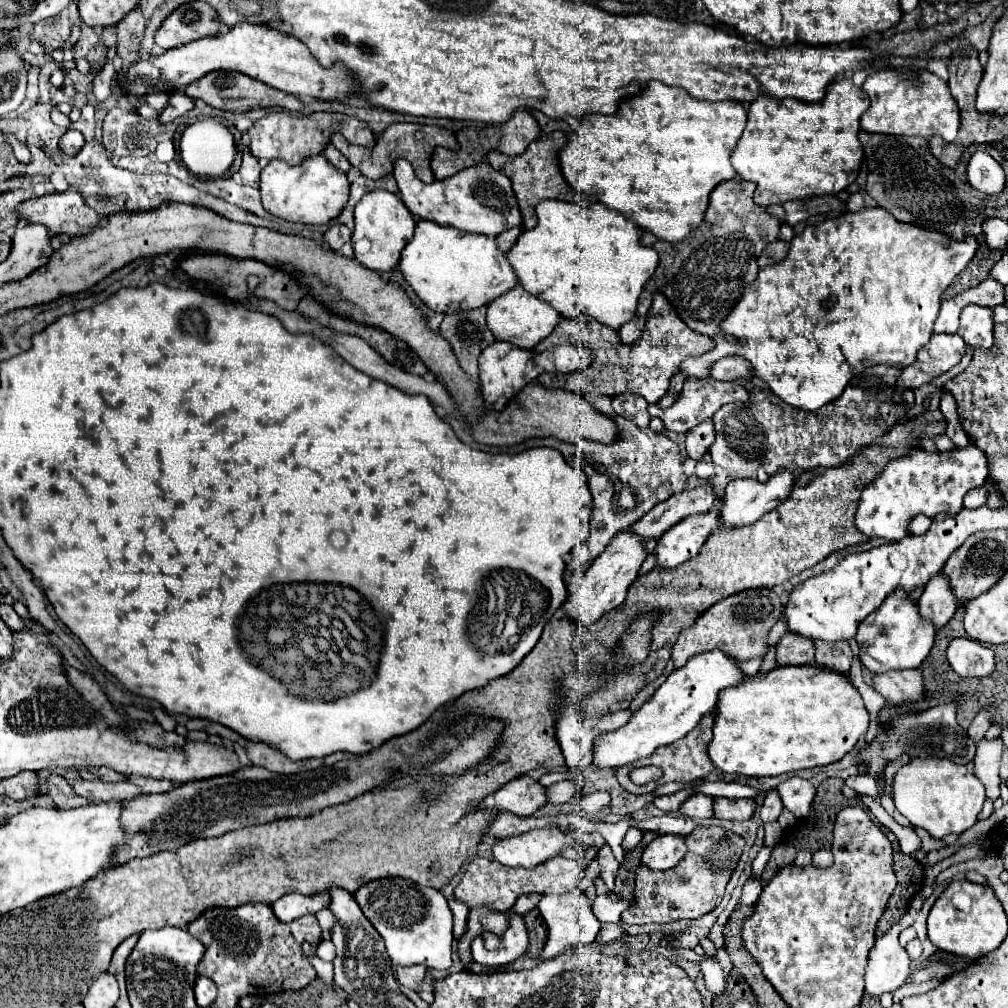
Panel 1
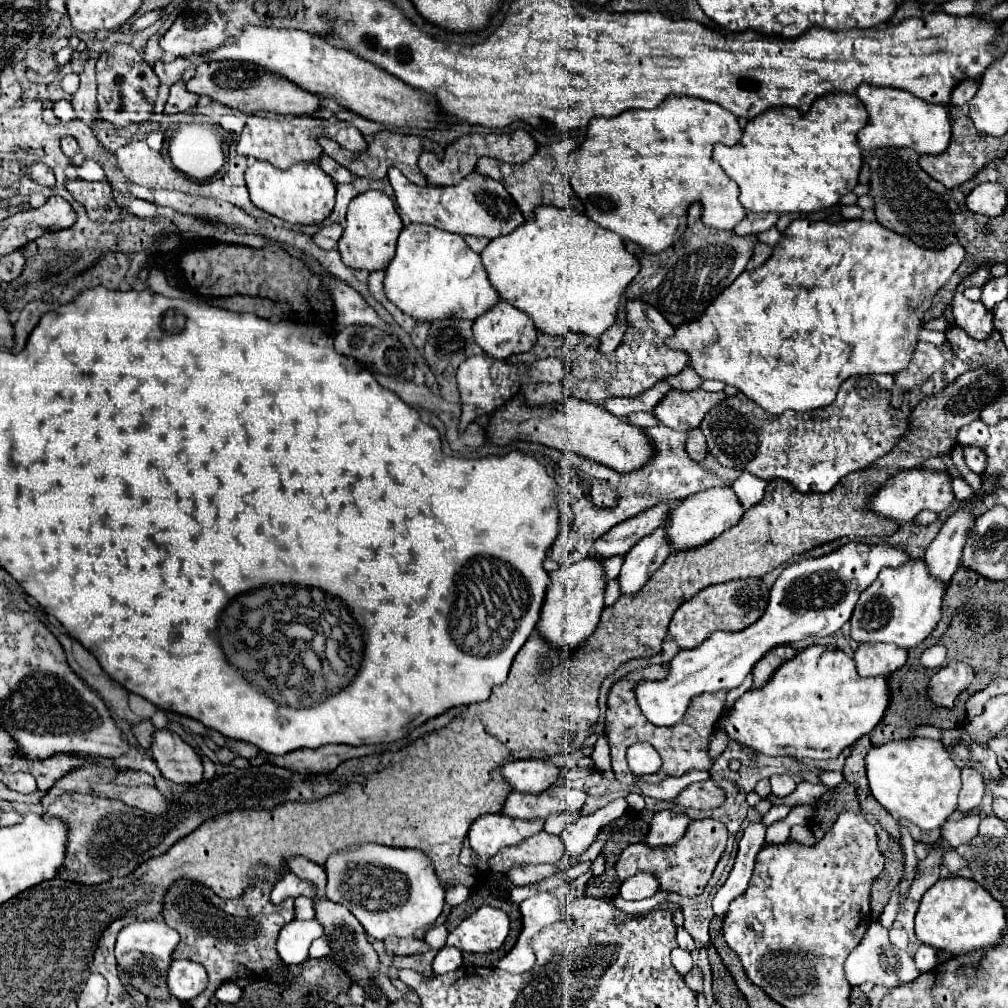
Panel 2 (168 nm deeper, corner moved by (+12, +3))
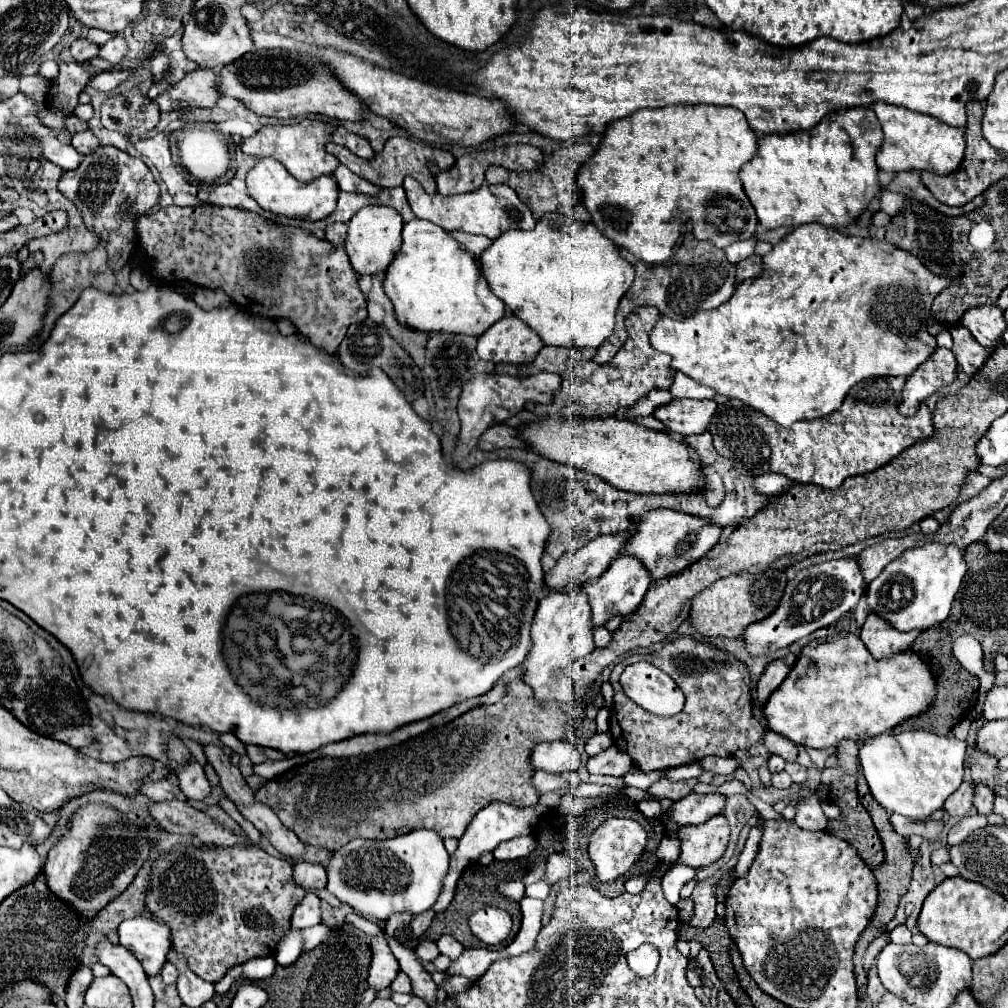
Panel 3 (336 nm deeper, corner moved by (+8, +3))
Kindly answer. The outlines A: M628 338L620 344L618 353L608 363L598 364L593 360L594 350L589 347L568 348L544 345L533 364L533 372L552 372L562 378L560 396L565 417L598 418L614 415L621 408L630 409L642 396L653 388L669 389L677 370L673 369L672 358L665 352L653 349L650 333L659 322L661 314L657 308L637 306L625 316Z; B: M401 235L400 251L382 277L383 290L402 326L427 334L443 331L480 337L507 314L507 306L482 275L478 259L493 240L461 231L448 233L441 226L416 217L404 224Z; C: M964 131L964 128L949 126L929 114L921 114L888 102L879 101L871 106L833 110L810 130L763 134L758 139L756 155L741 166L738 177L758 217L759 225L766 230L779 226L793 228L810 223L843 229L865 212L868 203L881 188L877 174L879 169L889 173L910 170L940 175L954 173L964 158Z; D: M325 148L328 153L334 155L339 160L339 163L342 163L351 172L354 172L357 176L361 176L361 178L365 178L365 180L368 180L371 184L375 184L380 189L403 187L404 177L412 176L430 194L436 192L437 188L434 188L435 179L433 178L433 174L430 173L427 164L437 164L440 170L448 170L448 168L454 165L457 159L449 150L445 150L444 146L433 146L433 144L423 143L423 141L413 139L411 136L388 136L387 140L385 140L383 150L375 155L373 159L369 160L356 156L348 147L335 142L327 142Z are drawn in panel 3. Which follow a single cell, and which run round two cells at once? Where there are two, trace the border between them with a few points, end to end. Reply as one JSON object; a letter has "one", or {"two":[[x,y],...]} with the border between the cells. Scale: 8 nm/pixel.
{"A":"one","B":{"two":[[451,233],[462,246],[477,258]]},"C":{"two":[[871,106],[882,130],[882,139],[874,157],[878,169]]},"D":"one"}

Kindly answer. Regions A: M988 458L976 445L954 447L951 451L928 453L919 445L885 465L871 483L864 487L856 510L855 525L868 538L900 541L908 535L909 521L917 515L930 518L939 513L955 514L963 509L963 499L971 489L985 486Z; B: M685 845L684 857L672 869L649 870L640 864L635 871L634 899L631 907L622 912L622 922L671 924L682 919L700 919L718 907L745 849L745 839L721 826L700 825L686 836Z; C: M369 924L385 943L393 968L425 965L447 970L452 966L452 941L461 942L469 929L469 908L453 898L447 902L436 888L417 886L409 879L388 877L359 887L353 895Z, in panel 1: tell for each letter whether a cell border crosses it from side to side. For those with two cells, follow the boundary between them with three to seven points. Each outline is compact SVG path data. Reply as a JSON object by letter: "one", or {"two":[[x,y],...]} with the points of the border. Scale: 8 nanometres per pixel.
{"A":"one","B":"one","C":{"two":[[449,902],[448,907],[452,915],[452,935],[454,938]]}}

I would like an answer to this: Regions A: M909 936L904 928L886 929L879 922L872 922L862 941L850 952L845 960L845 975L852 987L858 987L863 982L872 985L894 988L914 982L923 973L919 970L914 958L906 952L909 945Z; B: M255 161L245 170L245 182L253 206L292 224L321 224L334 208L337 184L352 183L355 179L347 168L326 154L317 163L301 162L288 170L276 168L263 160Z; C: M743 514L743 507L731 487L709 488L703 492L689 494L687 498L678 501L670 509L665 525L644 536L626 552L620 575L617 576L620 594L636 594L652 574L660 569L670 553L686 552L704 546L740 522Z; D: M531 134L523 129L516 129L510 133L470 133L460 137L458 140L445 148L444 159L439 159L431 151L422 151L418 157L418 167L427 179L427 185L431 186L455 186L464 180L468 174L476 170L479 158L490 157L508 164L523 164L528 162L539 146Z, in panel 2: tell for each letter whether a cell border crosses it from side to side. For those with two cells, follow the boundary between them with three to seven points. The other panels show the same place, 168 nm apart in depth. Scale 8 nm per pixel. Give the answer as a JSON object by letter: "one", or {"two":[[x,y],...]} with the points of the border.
{"A":{"two":[[889,929],[887,932],[888,939],[905,951]]},"B":{"two":[[317,162],[327,173],[337,183]]},"C":{"two":[[665,525],[664,529],[671,552]]},"D":"one"}

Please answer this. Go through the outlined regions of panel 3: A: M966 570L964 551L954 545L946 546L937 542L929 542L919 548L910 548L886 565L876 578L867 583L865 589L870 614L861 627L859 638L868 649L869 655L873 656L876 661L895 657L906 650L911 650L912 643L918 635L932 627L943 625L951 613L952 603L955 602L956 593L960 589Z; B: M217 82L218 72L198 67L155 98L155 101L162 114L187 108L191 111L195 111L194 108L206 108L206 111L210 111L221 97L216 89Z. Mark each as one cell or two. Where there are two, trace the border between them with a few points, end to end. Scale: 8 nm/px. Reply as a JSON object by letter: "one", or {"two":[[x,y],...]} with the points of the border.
{"A":{"two":[[870,613],[881,618],[898,632],[910,632],[912,630],[921,632]]},"B":"one"}

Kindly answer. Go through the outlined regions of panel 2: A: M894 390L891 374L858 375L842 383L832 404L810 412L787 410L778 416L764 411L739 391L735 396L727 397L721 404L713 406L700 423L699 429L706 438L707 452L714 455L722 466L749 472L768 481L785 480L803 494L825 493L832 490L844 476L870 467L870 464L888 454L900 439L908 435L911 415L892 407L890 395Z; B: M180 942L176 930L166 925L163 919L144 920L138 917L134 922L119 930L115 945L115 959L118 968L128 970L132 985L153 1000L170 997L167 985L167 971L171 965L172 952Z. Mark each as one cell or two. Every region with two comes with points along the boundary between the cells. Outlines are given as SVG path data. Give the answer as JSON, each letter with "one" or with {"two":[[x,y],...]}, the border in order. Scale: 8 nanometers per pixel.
{"A":"one","B":"one"}

